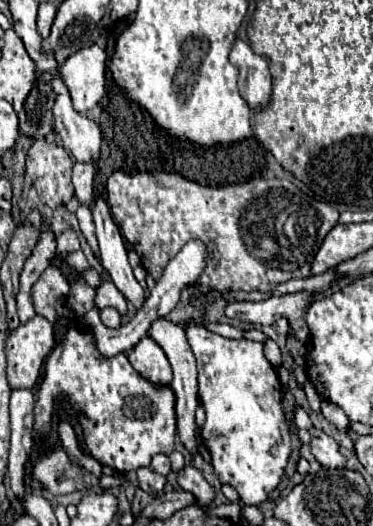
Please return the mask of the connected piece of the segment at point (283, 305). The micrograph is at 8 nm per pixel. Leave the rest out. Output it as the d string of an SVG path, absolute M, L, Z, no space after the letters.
M297 291L297 293L279 295L279 297L269 297L259 303L249 303L249 301L231 303L231 305L227 305L225 315L237 317L237 319L253 323L253 325L271 325L279 317L285 317L291 325L291 333L305 343L305 341L309 341L309 329L301 315L305 315L307 305L313 297L315 295L309 291Z

